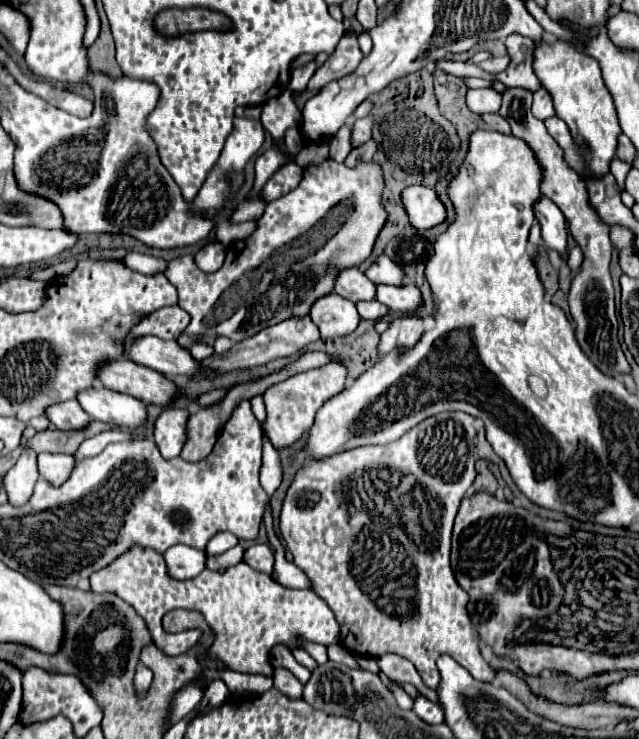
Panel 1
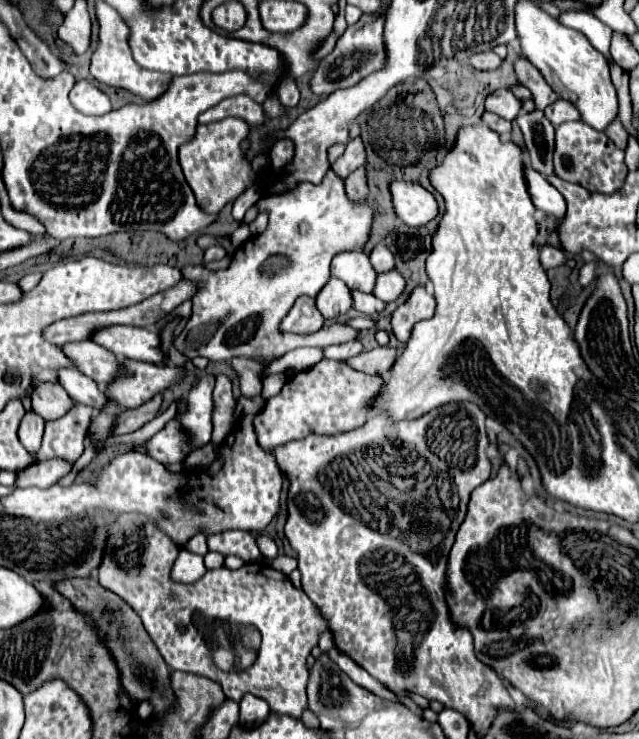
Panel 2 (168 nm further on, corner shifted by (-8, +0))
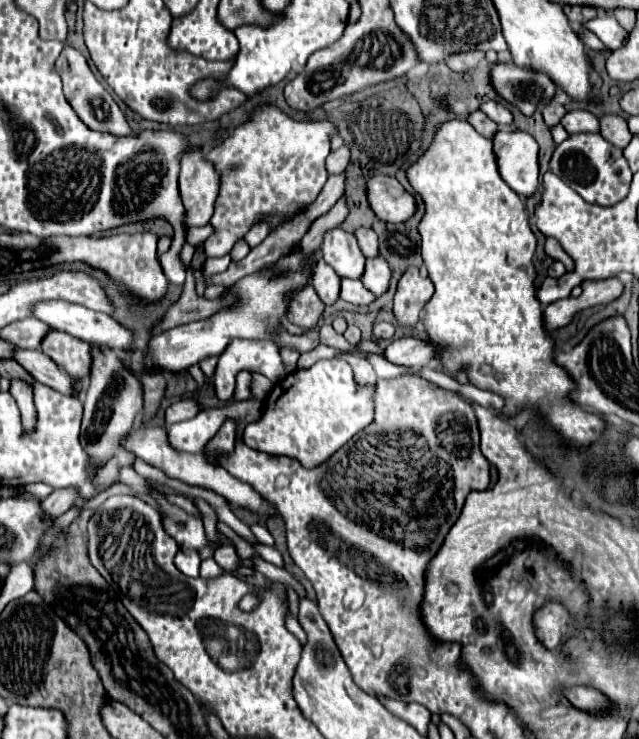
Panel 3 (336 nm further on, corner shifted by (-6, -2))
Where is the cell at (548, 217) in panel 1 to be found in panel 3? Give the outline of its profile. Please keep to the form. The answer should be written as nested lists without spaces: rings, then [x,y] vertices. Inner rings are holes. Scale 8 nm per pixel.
[[[504,132],[492,138],[504,182],[522,198],[538,192],[538,144],[526,132]]]

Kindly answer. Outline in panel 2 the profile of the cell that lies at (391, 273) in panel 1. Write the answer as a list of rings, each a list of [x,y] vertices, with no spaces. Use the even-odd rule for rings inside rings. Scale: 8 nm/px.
[[[378,244],[378,246],[370,252],[370,262],[372,262],[372,266],[374,266],[376,272],[380,272],[380,270],[392,270],[392,268],[394,268],[392,252],[390,252],[384,244]]]

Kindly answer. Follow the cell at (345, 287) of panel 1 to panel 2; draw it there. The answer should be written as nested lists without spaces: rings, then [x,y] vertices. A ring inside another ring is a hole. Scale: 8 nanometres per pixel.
[[[344,250],[332,258],[332,276],[340,278],[350,290],[372,292],[376,272],[368,256],[360,250]]]

